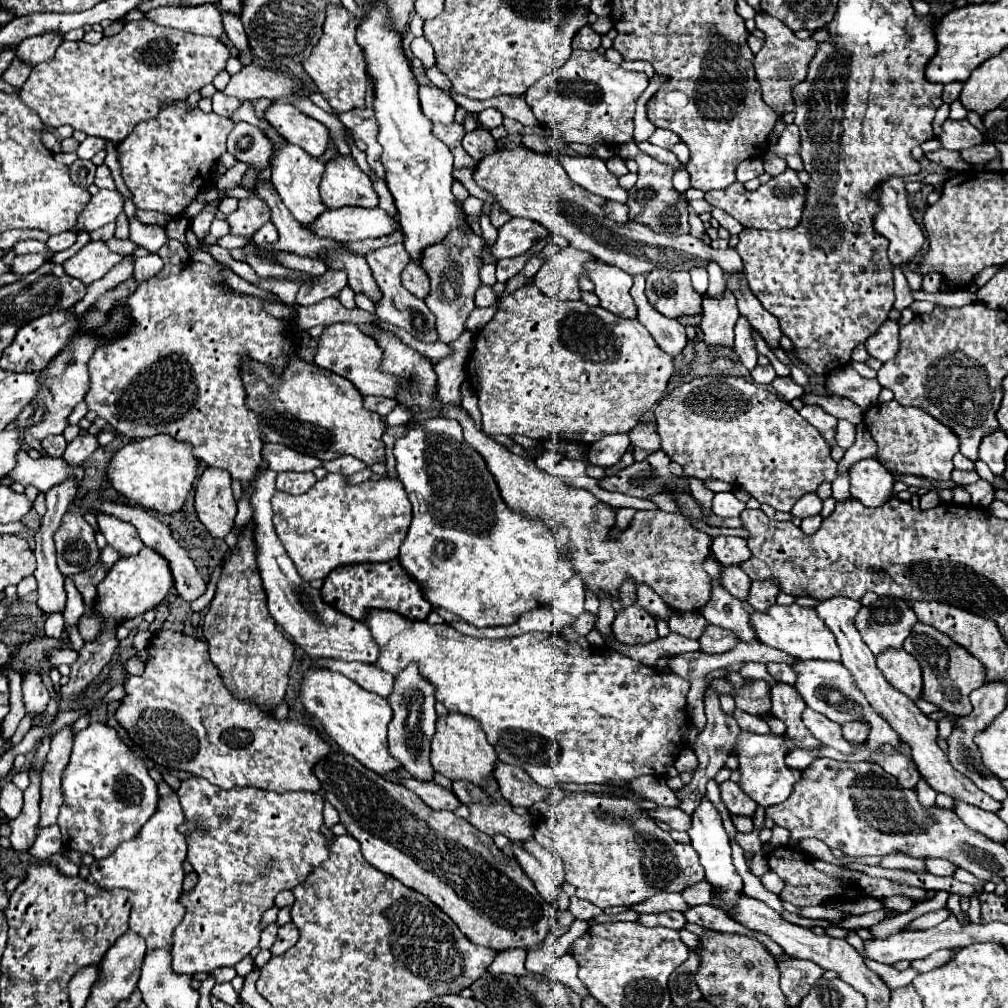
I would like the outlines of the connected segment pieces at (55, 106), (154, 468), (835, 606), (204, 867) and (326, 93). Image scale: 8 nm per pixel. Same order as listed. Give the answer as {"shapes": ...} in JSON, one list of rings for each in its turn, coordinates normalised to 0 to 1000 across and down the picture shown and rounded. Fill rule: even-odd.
{"shapes":[[[[137,20],[127,22],[119,34],[101,38],[97,44],[63,40],[52,60],[32,67],[30,77],[20,87],[20,95],[34,111],[40,113],[42,121],[52,127],[69,123],[73,129],[81,129],[87,135],[119,143],[137,121],[155,117],[163,103],[183,99],[187,93],[208,83],[212,75],[224,67],[226,58],[228,50],[216,38],[177,32],[173,28],[149,24],[149,20]]],[[[155,431],[125,440],[113,450],[107,462],[109,482],[113,486],[117,486],[127,498],[145,506],[155,506],[159,510],[171,510],[181,504],[194,472],[196,456],[190,450],[190,442],[167,431]]],[[[833,591],[831,593],[823,593],[819,597],[813,597],[810,601],[810,607],[812,607],[813,615],[827,627],[829,637],[831,637],[833,647],[835,647],[835,659],[845,667],[851,683],[859,688],[859,692],[863,694],[865,702],[871,704],[871,706],[875,706],[875,710],[879,710],[879,714],[883,716],[883,720],[903,740],[905,752],[907,752],[907,756],[909,756],[915,772],[921,776],[923,782],[927,782],[929,786],[940,788],[944,794],[958,796],[958,798],[968,800],[972,804],[990,806],[994,802],[992,796],[982,794],[982,790],[978,790],[972,782],[966,782],[966,778],[962,778],[962,774],[958,774],[958,770],[954,770],[952,766],[946,766],[946,762],[942,762],[938,748],[929,738],[929,732],[931,732],[931,716],[929,714],[923,714],[921,710],[917,710],[913,706],[913,702],[907,698],[907,694],[903,694],[901,690],[895,690],[895,687],[887,687],[887,683],[883,683],[883,679],[879,679],[879,673],[869,663],[867,649],[863,647],[863,643],[859,643],[859,639],[855,639],[855,633],[851,631],[851,625],[847,623],[847,611],[853,605],[853,601],[855,599],[851,595],[833,593]]],[[[196,770],[181,774],[177,790],[187,813],[181,819],[181,825],[187,825],[187,855],[196,867],[196,877],[190,885],[185,885],[179,891],[185,899],[185,909],[173,923],[171,960],[177,966],[208,966],[218,958],[234,958],[242,948],[246,948],[248,942],[256,938],[258,911],[272,899],[274,887],[302,877],[304,869],[325,851],[325,833],[319,827],[321,792],[315,786],[302,784],[282,788],[256,782],[220,784]],[[196,817],[204,821],[202,829],[196,829]]],[[[325,6],[323,8],[323,22],[321,22],[321,34],[312,46],[310,54],[300,62],[306,75],[312,79],[315,91],[327,101],[327,105],[337,113],[343,109],[349,109],[353,105],[361,103],[363,95],[363,58],[361,50],[353,42],[353,30],[357,26],[357,18],[353,18],[349,12],[345,12],[341,6]]]]}

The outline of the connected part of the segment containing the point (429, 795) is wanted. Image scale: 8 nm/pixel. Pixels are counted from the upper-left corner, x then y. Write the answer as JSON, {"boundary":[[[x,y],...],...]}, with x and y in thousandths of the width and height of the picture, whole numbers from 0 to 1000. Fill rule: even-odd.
{"boundary":[[[397,774],[399,780],[403,780],[405,784],[409,784],[411,788],[415,788],[427,802],[431,804],[452,804],[456,798],[456,794],[442,782],[435,780],[433,776],[419,776],[419,774]]]}

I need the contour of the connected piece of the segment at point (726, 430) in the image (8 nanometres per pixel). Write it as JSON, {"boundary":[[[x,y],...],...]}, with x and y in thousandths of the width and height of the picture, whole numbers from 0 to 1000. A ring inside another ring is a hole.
{"boundary":[[[704,371],[704,373],[696,373],[696,375],[688,375],[685,379],[679,379],[679,381],[673,381],[661,395],[657,395],[653,401],[651,401],[651,407],[649,407],[649,413],[651,413],[651,427],[653,427],[653,433],[655,433],[655,444],[669,456],[677,462],[677,466],[687,472],[687,474],[692,474],[692,476],[718,476],[718,478],[724,478],[728,482],[736,482],[740,488],[744,488],[744,492],[748,492],[754,500],[764,500],[764,502],[772,502],[776,496],[778,496],[778,504],[770,504],[774,508],[784,508],[786,502],[798,492],[798,490],[804,490],[804,488],[810,488],[810,484],[815,480],[815,478],[825,478],[829,474],[829,464],[831,464],[831,458],[827,458],[823,454],[823,444],[819,440],[819,437],[815,437],[813,429],[804,423],[786,403],[784,399],[778,399],[774,397],[768,389],[756,385],[756,383],[750,383],[746,379],[740,379],[738,375],[732,375],[732,373],[726,373],[726,371]],[[716,438],[724,438],[718,448],[716,448]]]}

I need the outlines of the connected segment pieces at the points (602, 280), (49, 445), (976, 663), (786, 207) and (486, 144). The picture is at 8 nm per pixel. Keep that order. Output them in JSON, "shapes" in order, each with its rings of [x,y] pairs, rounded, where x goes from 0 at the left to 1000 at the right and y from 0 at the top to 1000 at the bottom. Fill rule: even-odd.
{"shapes":[[[[593,258],[593,262],[589,262],[589,266],[585,268],[583,276],[591,282],[589,292],[595,296],[595,304],[599,308],[603,308],[615,315],[633,313],[633,308],[625,294],[625,286],[627,286],[625,272]]],[[[46,433],[40,440],[42,440],[42,444],[46,446],[48,452],[62,452],[63,446],[65,446],[63,433]]],[[[909,617],[905,621],[903,631],[897,635],[897,645],[903,647],[915,663],[917,694],[933,700],[937,706],[946,708],[946,710],[962,708],[964,698],[962,698],[960,690],[964,685],[972,683],[978,677],[972,655],[968,655],[954,641],[946,639],[946,635],[942,635],[938,629],[931,627],[927,621],[919,621],[915,617]]],[[[780,169],[778,173],[772,173],[764,177],[764,181],[756,183],[752,188],[744,190],[734,181],[724,183],[718,188],[706,188],[700,190],[700,200],[706,204],[716,206],[720,212],[730,216],[738,226],[756,226],[756,228],[776,228],[776,226],[788,226],[794,218],[796,206],[798,206],[798,192],[800,187],[792,179],[788,169]]],[[[468,131],[468,133],[462,133],[460,139],[460,149],[470,157],[470,159],[478,159],[482,153],[488,151],[488,147],[492,147],[492,139],[482,133],[482,131]]]]}

